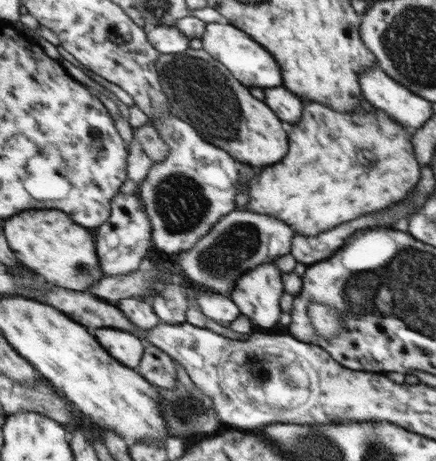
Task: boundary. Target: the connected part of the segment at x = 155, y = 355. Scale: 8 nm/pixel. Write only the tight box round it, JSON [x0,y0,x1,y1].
[135,344,178,389]

